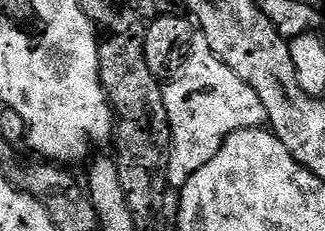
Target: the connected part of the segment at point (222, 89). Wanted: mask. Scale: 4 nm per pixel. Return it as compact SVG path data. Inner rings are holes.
M205 46L191 51L186 68L163 87L162 97L172 134L168 178L174 186L186 184L196 170L208 166L229 136L266 124L264 102L256 98L256 90L252 90L240 74L236 74L211 48Z

